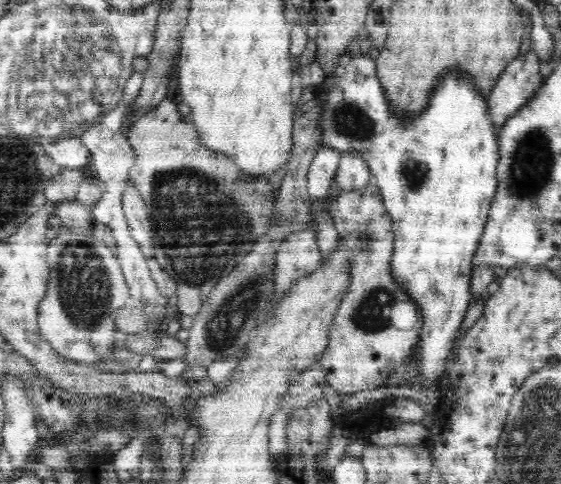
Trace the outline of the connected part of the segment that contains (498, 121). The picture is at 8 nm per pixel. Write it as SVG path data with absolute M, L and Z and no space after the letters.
M533 49L510 62L491 89L488 99L490 121L500 129L510 116L516 116L530 97L543 85L540 62Z

